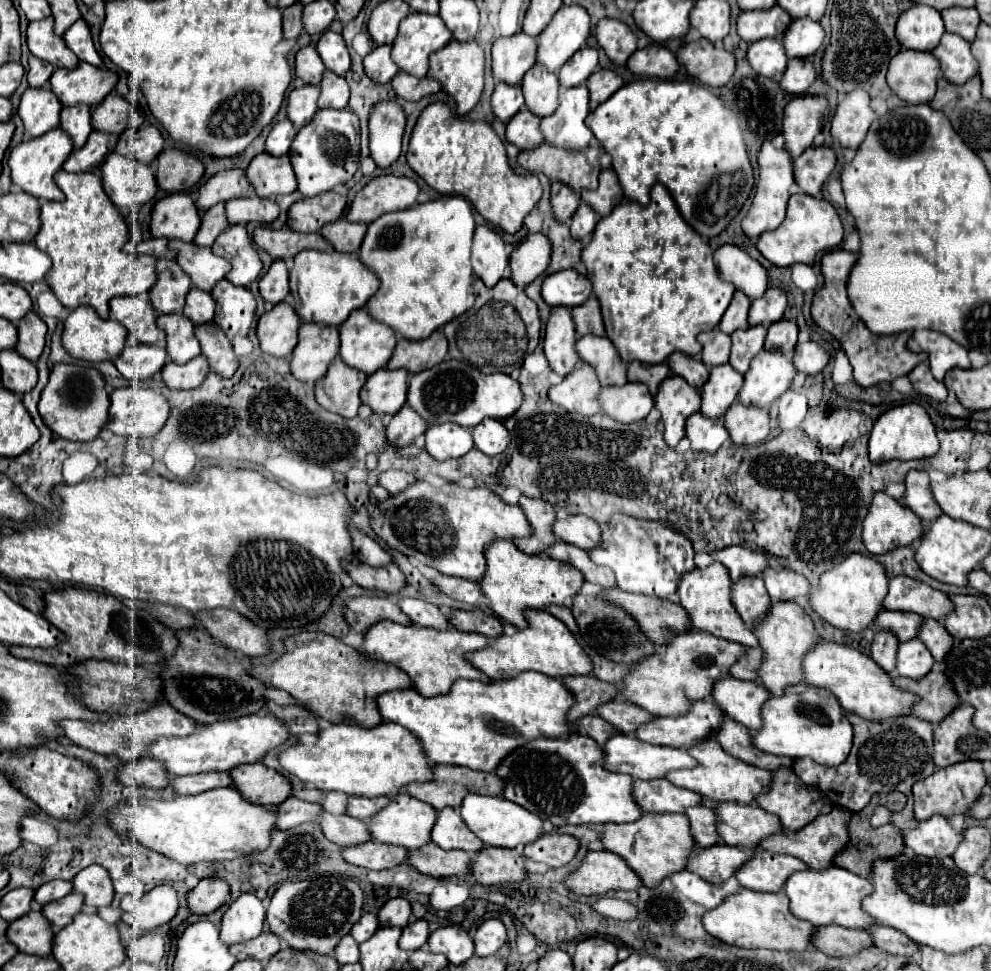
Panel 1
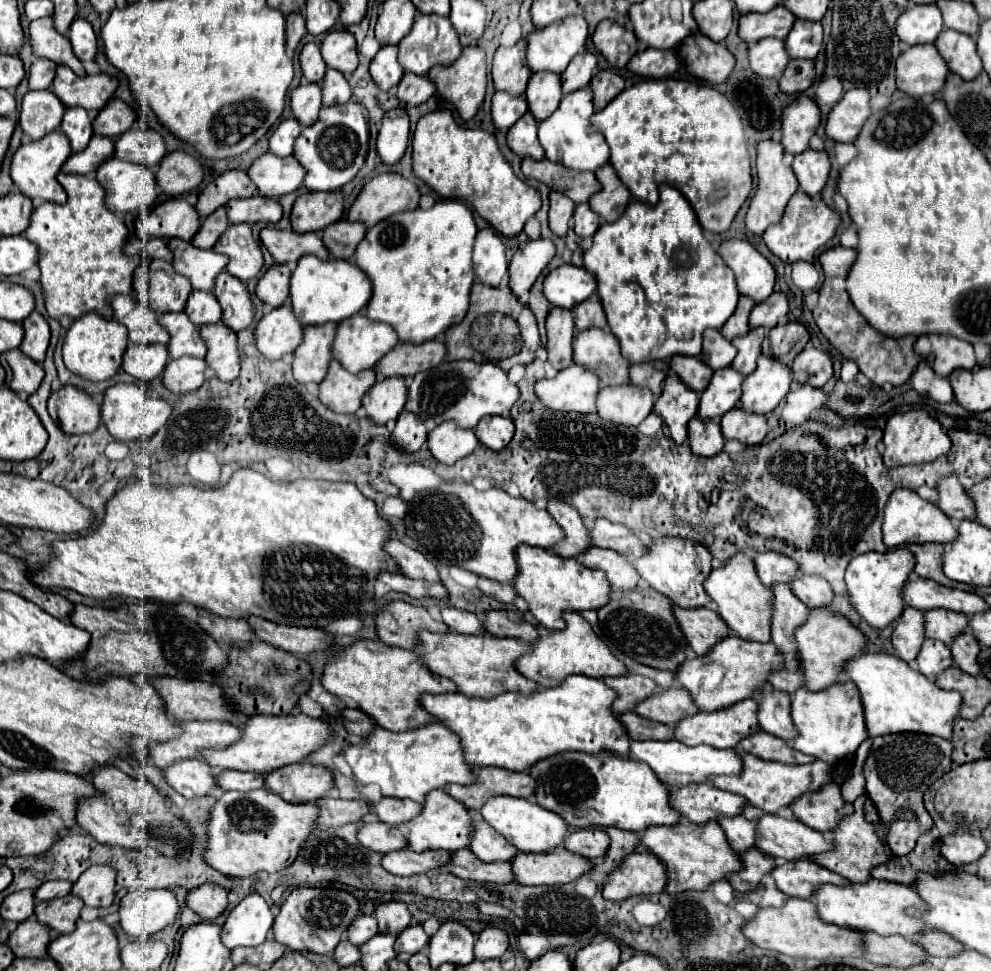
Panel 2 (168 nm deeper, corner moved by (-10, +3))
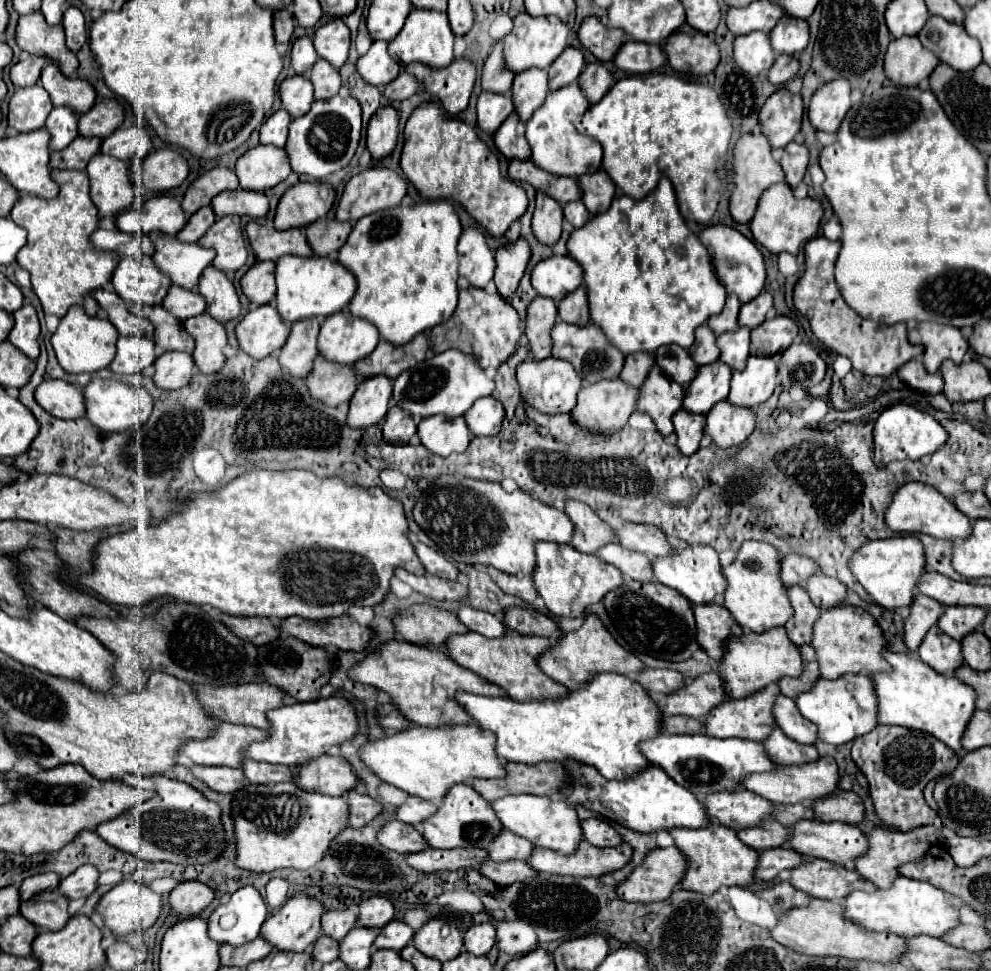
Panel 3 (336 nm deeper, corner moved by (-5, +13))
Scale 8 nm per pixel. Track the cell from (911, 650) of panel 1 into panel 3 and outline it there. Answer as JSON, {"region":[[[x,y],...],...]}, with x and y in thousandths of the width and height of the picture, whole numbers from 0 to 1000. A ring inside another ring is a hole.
{"region":[[[941,645],[935,651],[925,671],[933,684],[937,684],[941,690],[950,694],[962,694],[968,686],[972,686],[970,661],[950,651],[948,645]]]}

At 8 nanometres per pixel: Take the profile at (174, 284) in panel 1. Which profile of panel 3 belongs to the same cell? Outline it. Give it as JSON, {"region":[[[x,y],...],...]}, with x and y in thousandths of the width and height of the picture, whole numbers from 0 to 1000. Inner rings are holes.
{"region":[[[152,264],[137,269],[123,265],[114,280],[114,297],[126,311],[162,313],[171,299],[171,286],[158,278]]]}

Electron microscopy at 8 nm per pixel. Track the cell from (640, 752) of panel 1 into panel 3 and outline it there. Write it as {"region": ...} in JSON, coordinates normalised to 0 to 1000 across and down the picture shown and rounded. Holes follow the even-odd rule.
{"region":[[[665,756],[659,762],[653,762],[647,766],[649,777],[657,787],[667,789],[683,807],[691,809],[695,816],[699,816],[705,824],[709,824],[713,818],[719,816],[742,816],[748,809],[748,803],[754,797],[760,795],[778,795],[784,789],[780,789],[780,783],[772,779],[772,770],[768,770],[768,764],[748,762],[748,760],[732,760],[724,762],[719,758],[709,756]]]}

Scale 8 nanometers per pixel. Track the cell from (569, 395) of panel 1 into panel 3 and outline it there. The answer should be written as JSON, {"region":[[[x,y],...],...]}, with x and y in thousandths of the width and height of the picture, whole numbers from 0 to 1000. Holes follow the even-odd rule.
{"region":[[[552,369],[552,371],[536,371],[536,373],[526,373],[522,377],[522,393],[528,412],[542,420],[548,426],[566,426],[566,424],[576,424],[578,418],[582,416],[582,404],[586,400],[586,389],[582,383],[578,383],[578,377],[570,371],[564,369]]]}

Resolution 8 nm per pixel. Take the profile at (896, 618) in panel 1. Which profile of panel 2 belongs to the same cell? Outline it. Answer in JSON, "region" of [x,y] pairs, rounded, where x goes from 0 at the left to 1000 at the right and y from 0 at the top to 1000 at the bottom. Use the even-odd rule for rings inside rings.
{"region":[[[936,628],[932,630],[932,655],[959,663],[961,657],[977,647],[977,634],[959,628]]]}

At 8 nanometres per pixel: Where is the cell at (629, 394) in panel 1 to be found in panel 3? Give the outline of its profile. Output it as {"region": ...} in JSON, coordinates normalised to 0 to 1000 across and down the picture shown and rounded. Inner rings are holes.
{"region":[[[625,389],[623,391],[606,391],[602,395],[586,400],[586,404],[582,406],[582,418],[576,422],[576,430],[584,441],[588,441],[592,445],[617,449],[633,437],[633,430],[639,426],[641,416],[643,416],[643,400],[631,395]]]}

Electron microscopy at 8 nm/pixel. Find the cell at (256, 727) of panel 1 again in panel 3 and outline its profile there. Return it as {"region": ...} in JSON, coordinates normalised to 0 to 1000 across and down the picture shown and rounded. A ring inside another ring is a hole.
{"region":[[[346,717],[322,719],[316,723],[298,723],[284,727],[271,733],[271,760],[267,764],[257,764],[249,770],[249,781],[273,787],[310,787],[312,783],[326,779],[334,768],[344,768],[348,762],[354,762],[362,754],[360,731]]]}

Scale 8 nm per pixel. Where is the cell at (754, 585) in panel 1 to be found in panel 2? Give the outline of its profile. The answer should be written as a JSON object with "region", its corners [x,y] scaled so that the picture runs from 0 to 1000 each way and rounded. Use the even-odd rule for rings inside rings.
{"region":[[[785,601],[785,604],[779,604],[779,643],[777,643],[777,649],[779,649],[779,661],[781,665],[787,669],[787,671],[803,671],[803,661],[801,661],[801,649],[813,641],[815,636],[815,624],[809,622],[799,610],[797,610],[797,604],[795,601]]]}

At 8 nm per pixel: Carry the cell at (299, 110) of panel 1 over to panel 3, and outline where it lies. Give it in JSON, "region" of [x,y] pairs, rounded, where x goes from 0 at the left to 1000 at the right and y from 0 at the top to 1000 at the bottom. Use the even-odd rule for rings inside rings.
{"region":[[[294,78],[282,87],[282,99],[286,111],[294,117],[294,122],[302,122],[312,115],[316,105],[316,87],[310,78]]]}

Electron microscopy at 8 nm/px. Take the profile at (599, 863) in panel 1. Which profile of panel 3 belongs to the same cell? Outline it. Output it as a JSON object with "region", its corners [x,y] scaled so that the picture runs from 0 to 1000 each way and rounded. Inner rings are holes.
{"region":[[[683,871],[663,873],[663,875],[659,875],[657,880],[651,882],[649,892],[645,892],[629,910],[623,912],[623,921],[633,929],[651,929],[651,931],[655,931],[655,929],[673,927],[679,921],[679,917],[683,915],[685,906],[689,906],[693,894],[695,894],[695,888]]]}

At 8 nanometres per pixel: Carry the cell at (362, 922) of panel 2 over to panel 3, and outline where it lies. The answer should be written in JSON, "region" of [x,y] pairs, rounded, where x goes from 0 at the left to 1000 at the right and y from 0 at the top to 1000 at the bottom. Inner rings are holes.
{"region":[[[346,937],[346,939],[328,939],[324,947],[324,958],[328,964],[336,968],[348,966],[348,962],[360,954],[360,941],[356,937]]]}

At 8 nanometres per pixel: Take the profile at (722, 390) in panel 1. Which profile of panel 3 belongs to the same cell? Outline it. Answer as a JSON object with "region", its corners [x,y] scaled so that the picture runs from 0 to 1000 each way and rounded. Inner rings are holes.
{"region":[[[728,371],[707,377],[701,391],[691,400],[689,420],[699,426],[713,426],[719,416],[734,412],[738,379]]]}

